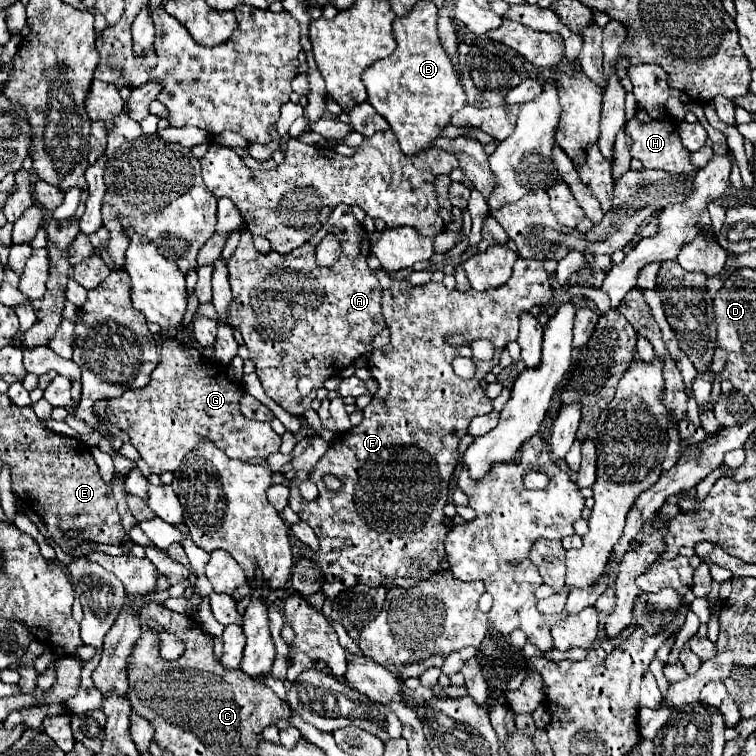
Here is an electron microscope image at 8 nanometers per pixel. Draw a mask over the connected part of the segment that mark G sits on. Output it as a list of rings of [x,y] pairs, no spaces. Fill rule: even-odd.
[[[167,338],[161,346],[161,360],[159,366],[151,374],[151,382],[139,390],[129,390],[127,394],[119,398],[107,400],[107,414],[109,420],[125,430],[131,436],[131,444],[139,450],[143,460],[149,464],[153,474],[161,472],[175,472],[183,456],[199,444],[201,438],[213,440],[215,446],[219,446],[229,458],[237,460],[251,460],[251,458],[265,458],[269,454],[279,452],[281,436],[273,432],[269,422],[253,422],[245,420],[239,410],[239,400],[245,394],[243,386],[239,388],[235,382],[231,382],[221,368],[217,368],[213,362],[205,360],[199,350],[193,350],[193,358],[183,356],[181,342],[175,338]]]

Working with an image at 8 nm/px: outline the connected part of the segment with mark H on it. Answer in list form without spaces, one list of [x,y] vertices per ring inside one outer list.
[[[639,64],[627,70],[627,76],[633,82],[633,94],[637,100],[637,112],[625,124],[625,134],[631,138],[631,158],[637,158],[647,168],[659,168],[671,174],[695,174],[695,166],[691,164],[691,152],[683,146],[677,124],[673,116],[665,110],[665,102],[671,96],[671,88],[667,86],[667,74],[661,66],[655,64]]]

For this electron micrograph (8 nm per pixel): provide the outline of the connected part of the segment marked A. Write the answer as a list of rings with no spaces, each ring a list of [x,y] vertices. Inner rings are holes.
[[[339,204],[331,212],[329,220],[319,228],[315,238],[295,248],[293,252],[285,256],[277,256],[277,252],[263,256],[253,248],[253,236],[243,230],[241,242],[227,262],[233,292],[233,302],[229,308],[229,326],[237,326],[241,330],[245,346],[249,348],[249,358],[255,362],[255,374],[259,376],[265,394],[295,418],[301,418],[305,410],[311,408],[311,402],[315,400],[317,390],[323,388],[325,380],[339,376],[341,370],[371,352],[373,338],[385,328],[381,314],[381,286],[371,268],[367,266],[369,252],[371,246],[365,226],[355,220],[351,206]],[[329,230],[337,232],[343,244],[343,256],[331,268],[319,268],[313,260],[313,250],[315,244],[319,244],[319,240]],[[301,376],[309,376],[313,380],[313,390],[309,396],[301,396],[297,390],[297,380]]]

